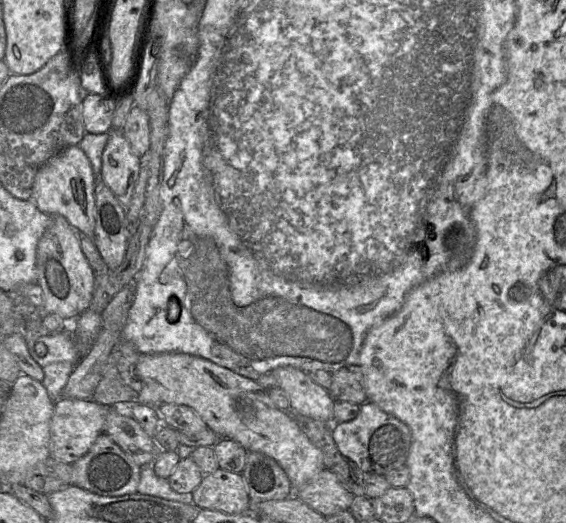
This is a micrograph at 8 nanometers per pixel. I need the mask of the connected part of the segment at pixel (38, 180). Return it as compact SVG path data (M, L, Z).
M79 145L70 146L51 157L36 173L33 201L40 211L62 215L74 227L93 239L95 230L95 174Z

